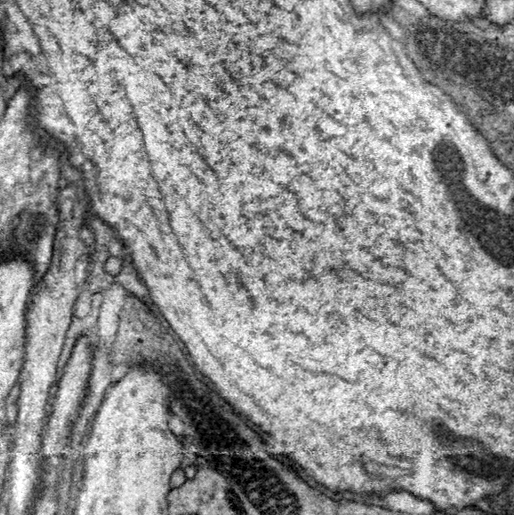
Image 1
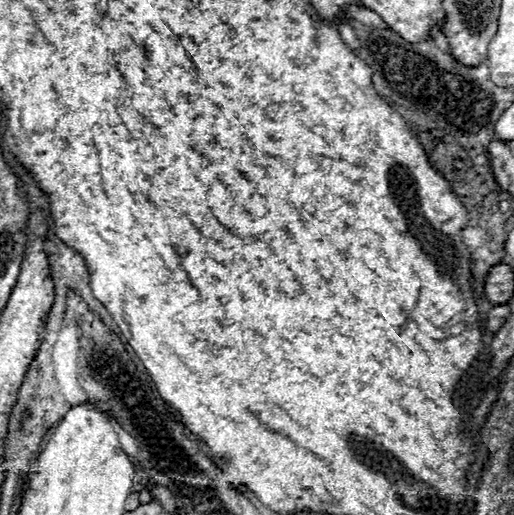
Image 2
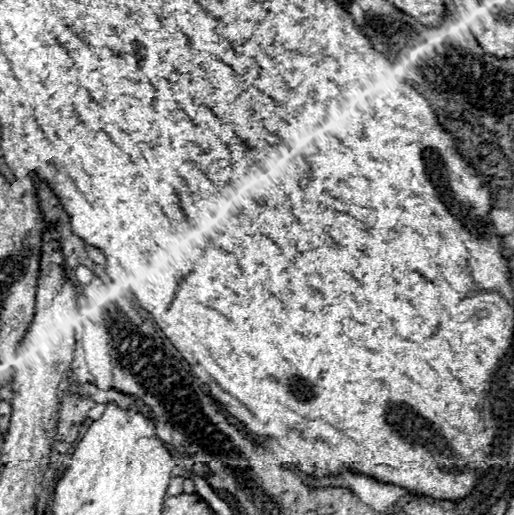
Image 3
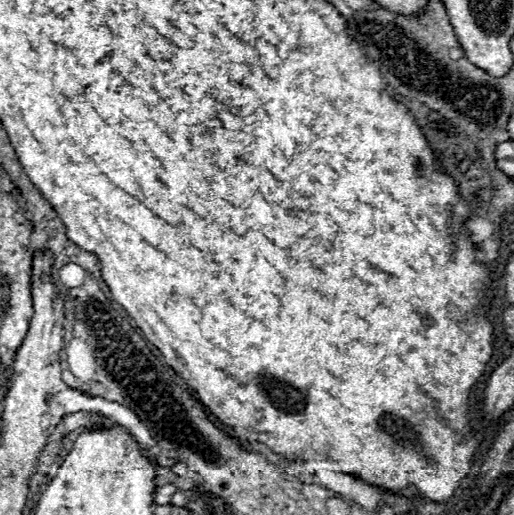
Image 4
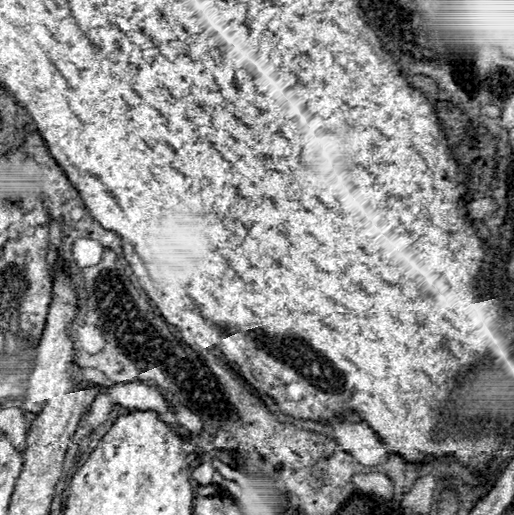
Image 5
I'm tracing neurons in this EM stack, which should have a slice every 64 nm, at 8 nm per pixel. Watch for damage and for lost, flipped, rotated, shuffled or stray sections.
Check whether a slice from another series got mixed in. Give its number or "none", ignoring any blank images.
none

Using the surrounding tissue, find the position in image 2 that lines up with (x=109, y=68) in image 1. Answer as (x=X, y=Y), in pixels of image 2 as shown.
(x=88, y=88)

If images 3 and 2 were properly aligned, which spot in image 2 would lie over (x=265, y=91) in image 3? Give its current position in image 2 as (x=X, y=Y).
(x=240, y=90)

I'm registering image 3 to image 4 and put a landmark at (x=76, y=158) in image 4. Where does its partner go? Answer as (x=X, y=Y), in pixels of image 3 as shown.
(x=80, y=154)

